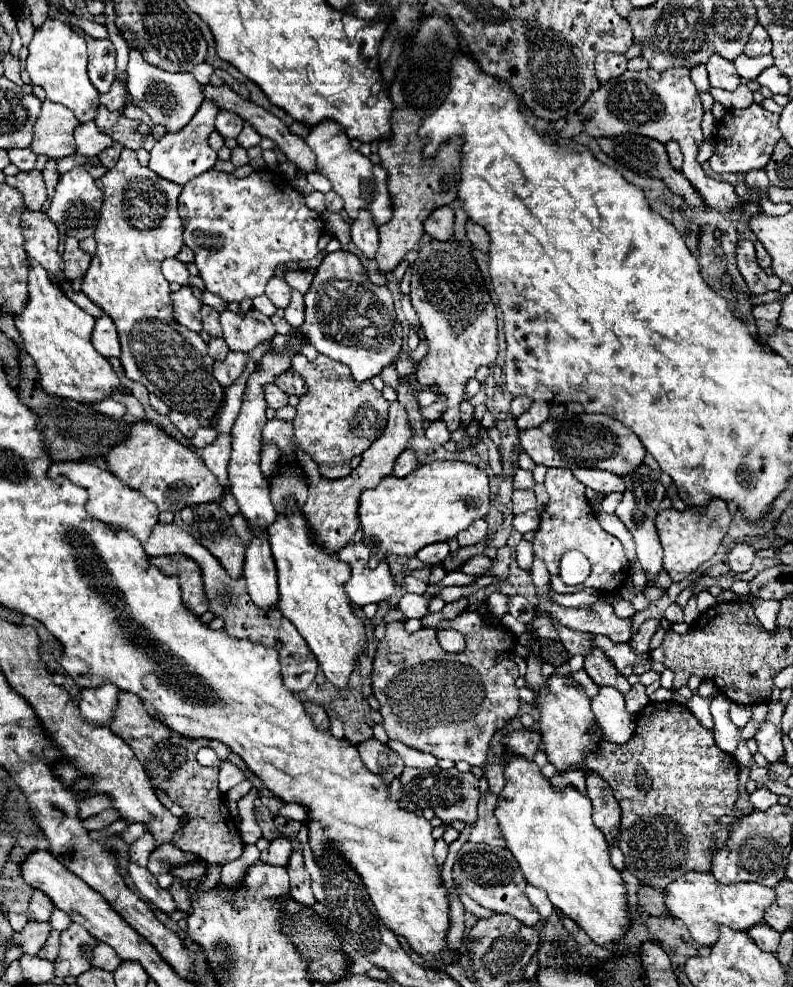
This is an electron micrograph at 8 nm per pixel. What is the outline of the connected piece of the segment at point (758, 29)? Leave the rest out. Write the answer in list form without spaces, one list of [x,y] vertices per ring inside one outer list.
[[[756,24],[750,34],[750,40],[744,48],[744,54],[746,56],[762,56],[762,54],[770,54],[770,50],[772,50],[772,42],[768,38],[768,32],[764,30],[764,26]]]

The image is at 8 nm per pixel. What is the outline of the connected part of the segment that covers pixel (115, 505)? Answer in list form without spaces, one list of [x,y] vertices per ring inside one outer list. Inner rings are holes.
[[[56,462],[50,468],[50,476],[56,478],[58,474],[66,474],[74,484],[84,486],[88,490],[88,514],[114,526],[114,528],[126,528],[132,530],[134,536],[144,544],[148,540],[148,534],[152,532],[154,524],[158,522],[158,508],[152,504],[144,494],[134,492],[134,488],[128,488],[122,480],[118,480],[110,470],[100,468],[92,462]]]

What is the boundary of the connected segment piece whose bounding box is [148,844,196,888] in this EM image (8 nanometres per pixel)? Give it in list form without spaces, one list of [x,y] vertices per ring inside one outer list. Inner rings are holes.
[[[164,844],[162,848],[158,848],[156,852],[150,854],[148,870],[154,874],[154,878],[160,884],[160,888],[168,888],[174,882],[174,878],[170,874],[170,868],[174,864],[186,864],[186,862],[190,862],[194,858],[196,858],[194,854],[182,852],[174,844]]]

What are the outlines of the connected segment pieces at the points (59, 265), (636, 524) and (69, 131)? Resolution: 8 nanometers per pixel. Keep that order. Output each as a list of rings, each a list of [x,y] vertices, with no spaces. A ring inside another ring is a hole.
[[[22,212],[22,230],[26,236],[26,252],[28,258],[38,262],[42,268],[46,268],[48,276],[52,276],[54,284],[60,284],[66,280],[64,276],[64,262],[58,254],[58,228],[56,224],[46,216],[46,212]]]
[[[642,464],[634,474],[624,476],[622,480],[624,480],[628,490],[624,492],[624,498],[622,498],[620,506],[616,508],[616,516],[624,522],[628,532],[634,536],[636,554],[638,554],[638,560],[644,568],[646,578],[648,578],[646,586],[652,586],[654,580],[658,578],[658,574],[662,572],[662,546],[660,546],[660,540],[658,540],[658,534],[656,534],[654,518],[658,514],[658,504],[666,496],[666,488],[658,482],[658,476],[660,476],[660,470],[650,470],[646,464]]]
[[[46,100],[42,104],[42,112],[34,126],[34,142],[32,150],[36,154],[44,154],[50,158],[66,158],[76,150],[74,130],[80,126],[74,112]]]

